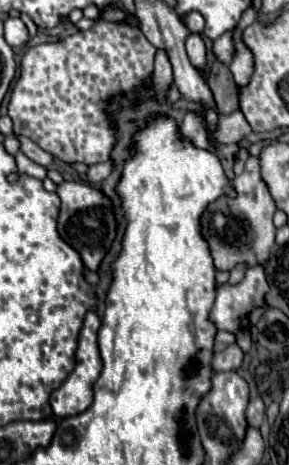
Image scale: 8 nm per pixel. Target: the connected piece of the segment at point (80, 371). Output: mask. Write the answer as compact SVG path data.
M87 313L83 329L79 333L79 345L77 345L77 353L75 353L75 369L65 379L65 383L57 391L51 393L51 407L57 417L79 415L85 409L89 409L89 405L93 403L93 383L97 381L97 377L101 373L101 357L99 357L99 347L97 347L99 327L101 327L101 319L95 313Z

